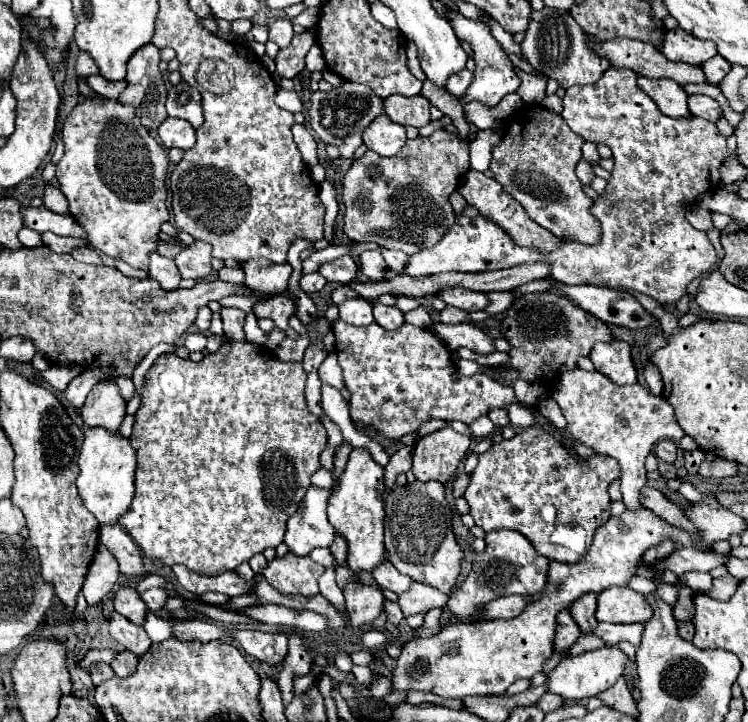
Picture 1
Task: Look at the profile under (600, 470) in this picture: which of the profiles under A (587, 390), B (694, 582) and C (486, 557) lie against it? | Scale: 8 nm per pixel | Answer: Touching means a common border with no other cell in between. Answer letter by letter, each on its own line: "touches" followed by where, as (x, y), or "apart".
A: touches (613, 459)
B: apart
C: touches (524, 536)

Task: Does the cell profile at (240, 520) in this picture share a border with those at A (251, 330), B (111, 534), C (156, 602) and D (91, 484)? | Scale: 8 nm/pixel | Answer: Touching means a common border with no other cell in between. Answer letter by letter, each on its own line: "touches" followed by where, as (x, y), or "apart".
A: touches (255, 344)
B: touches (132, 538)
C: apart
D: touches (134, 478)

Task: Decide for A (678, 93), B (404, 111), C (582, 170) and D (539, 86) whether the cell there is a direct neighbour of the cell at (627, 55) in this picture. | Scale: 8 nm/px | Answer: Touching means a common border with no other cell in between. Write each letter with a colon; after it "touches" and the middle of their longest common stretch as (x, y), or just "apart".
A: touches (661, 78)
B: apart
C: apart
D: apart

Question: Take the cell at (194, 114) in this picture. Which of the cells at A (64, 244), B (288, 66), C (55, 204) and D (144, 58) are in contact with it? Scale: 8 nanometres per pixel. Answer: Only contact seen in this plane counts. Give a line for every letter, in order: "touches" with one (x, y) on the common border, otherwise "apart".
A: apart
B: apart
C: apart
D: touches (165, 102)

